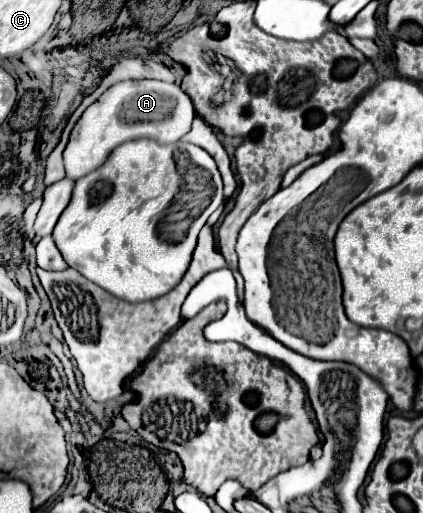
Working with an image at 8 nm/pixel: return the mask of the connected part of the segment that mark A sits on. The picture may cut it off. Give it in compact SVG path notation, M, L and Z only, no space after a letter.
M127 80L127 82L119 82L115 86L111 86L97 102L93 102L83 116L79 118L79 122L75 124L69 144L65 148L65 170L67 176L73 180L83 178L85 174L97 170L99 166L105 164L105 160L111 156L111 152L127 142L127 140L137 140L137 138L151 138L157 140L159 144L173 144L177 140L181 140L187 134L187 122L193 122L195 118L195 110L191 104L191 98L177 86L177 84L167 84L167 82L159 82L159 80Z

